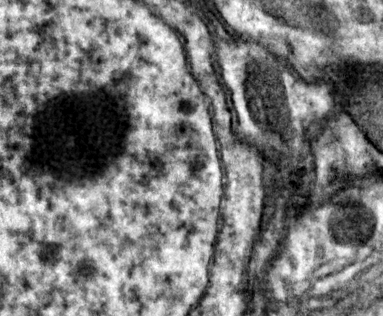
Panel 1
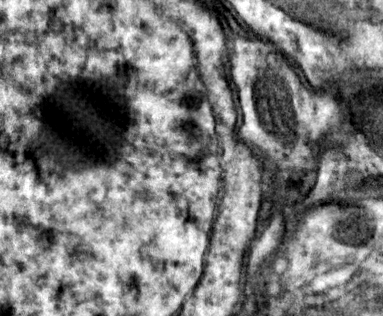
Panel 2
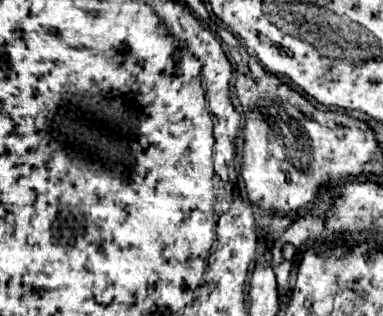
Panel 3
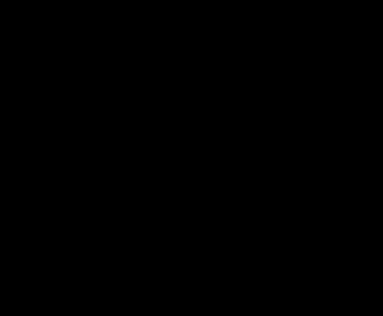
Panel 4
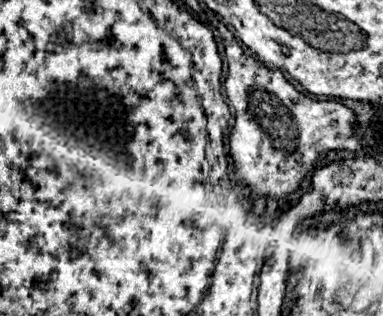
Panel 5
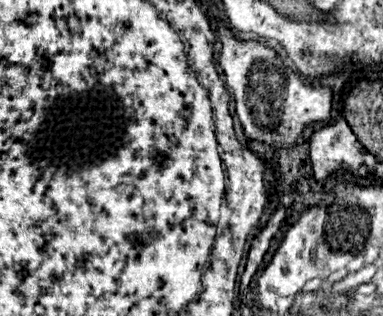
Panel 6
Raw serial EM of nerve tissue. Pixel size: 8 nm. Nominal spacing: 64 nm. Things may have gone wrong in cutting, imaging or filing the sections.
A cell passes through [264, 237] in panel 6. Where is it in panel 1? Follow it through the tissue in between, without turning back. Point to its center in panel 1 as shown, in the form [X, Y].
[269, 244]

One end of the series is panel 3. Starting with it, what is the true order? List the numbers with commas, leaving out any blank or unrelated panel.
3, 5, 2, 1, 6

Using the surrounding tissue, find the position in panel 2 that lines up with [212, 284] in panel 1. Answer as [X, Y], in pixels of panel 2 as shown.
[206, 274]

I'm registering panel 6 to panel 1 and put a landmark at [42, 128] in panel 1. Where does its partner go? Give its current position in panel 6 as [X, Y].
[47, 123]

